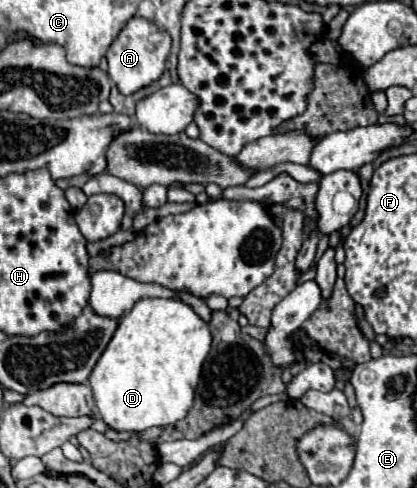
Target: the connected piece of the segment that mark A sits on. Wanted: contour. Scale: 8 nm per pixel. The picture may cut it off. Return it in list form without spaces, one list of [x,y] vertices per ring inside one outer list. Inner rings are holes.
[[[133,17],[123,27],[119,37],[111,43],[111,47],[107,51],[109,77],[113,79],[113,83],[121,91],[121,95],[133,95],[139,89],[157,81],[165,73],[165,63],[167,63],[167,55],[169,55],[169,49],[171,49],[171,41],[165,35],[165,39],[159,45],[151,45],[147,39],[153,31],[155,31],[155,25],[151,21],[147,21],[143,17]]]

